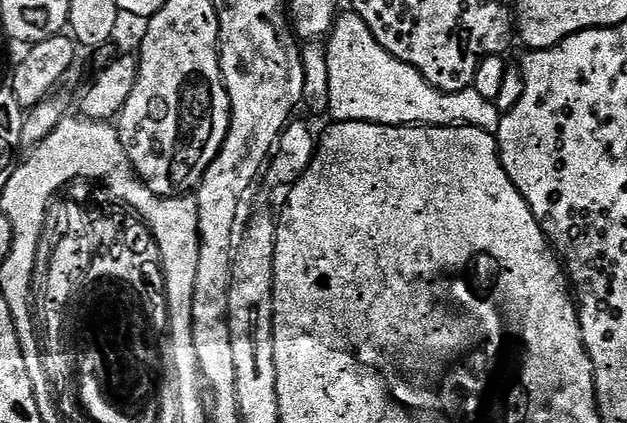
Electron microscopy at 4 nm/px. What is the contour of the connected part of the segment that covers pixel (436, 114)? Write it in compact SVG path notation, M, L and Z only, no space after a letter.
M355 16L337 17L327 39L326 49L329 68L327 113L332 114L333 123L372 122L376 126L473 126L490 135L495 135L500 129L502 111L495 102L478 96L478 92L471 88L457 94L443 94L428 83L415 68L386 52L386 48L378 44L366 23Z

